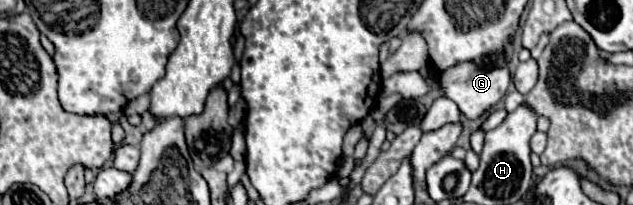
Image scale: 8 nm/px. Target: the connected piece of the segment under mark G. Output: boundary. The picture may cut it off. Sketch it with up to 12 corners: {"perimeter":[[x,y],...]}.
{"perimeter":[[503,52],[459,62],[439,84],[467,118],[511,84]]}

